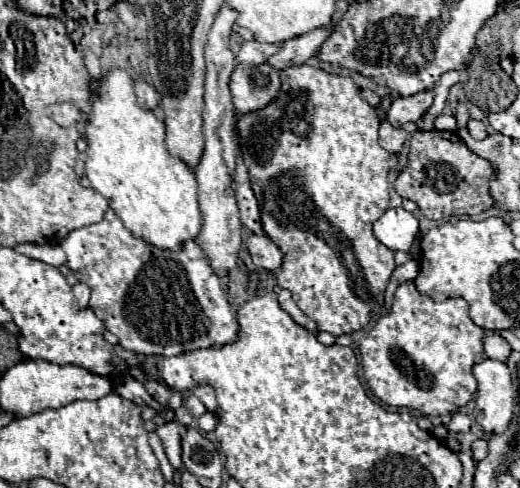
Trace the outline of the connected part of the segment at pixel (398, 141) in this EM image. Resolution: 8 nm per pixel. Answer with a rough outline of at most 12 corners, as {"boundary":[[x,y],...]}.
{"boundary":[[387,119],[381,123],[379,137],[383,149],[397,153],[409,133],[393,127]]}

